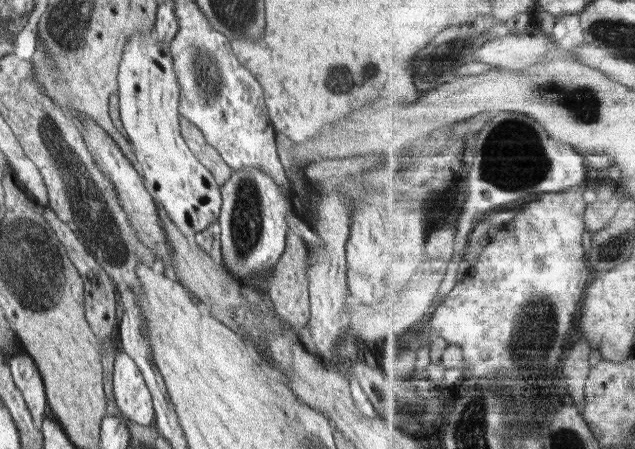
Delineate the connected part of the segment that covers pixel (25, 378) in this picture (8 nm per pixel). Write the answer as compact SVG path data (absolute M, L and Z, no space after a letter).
M22 348L9 359L8 365L14 385L22 392L33 423L40 429L46 412L46 403L50 402L39 370L32 356Z

